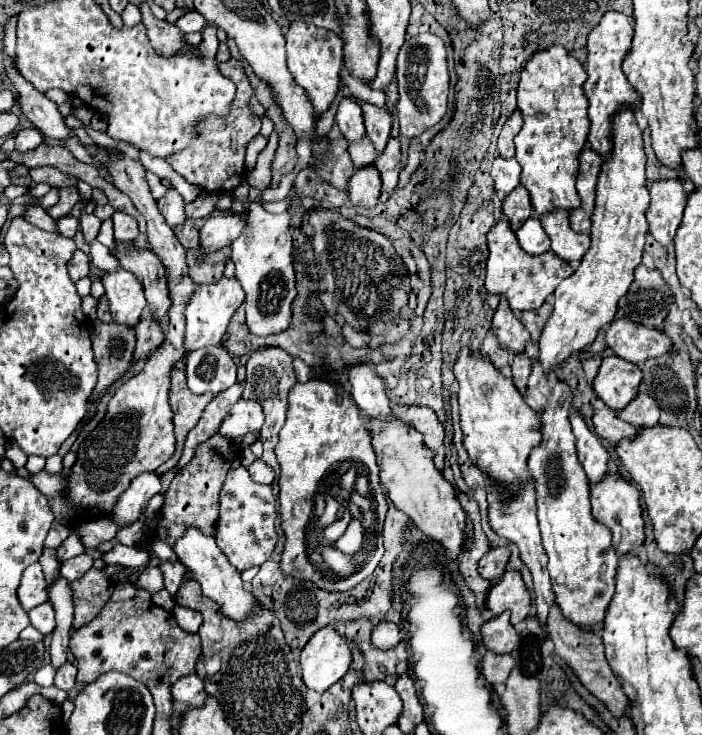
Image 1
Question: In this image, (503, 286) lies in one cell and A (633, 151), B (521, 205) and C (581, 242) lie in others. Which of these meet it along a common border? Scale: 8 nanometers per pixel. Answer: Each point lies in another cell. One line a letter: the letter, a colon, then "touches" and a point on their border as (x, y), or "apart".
A: touches (561, 281)
B: touches (509, 225)
C: touches (558, 257)

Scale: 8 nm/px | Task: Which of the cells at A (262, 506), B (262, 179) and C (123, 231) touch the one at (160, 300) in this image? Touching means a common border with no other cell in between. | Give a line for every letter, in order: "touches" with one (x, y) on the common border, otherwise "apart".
A: apart
B: apart
C: touches (124, 241)

